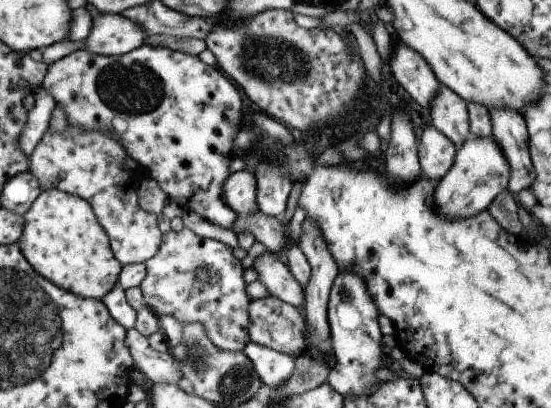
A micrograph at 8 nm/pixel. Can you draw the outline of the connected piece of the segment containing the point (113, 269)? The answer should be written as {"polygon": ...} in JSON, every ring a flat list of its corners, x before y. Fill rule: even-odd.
{"polygon":[[59,189,41,190,23,217,24,229,17,244,36,273,60,289,98,301,102,301,118,284,123,266,114,257,108,233,85,199]]}

